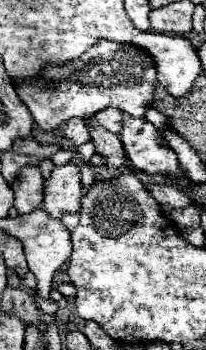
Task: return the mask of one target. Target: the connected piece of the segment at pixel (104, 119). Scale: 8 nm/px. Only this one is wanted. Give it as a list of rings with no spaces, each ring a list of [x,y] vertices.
[[[106,108],[106,110],[98,112],[98,114],[94,114],[94,116],[88,120],[88,124],[94,124],[94,122],[96,122],[96,124],[108,128],[110,132],[118,134],[118,132],[122,130],[120,116],[122,116],[122,112],[118,112],[118,108]]]

